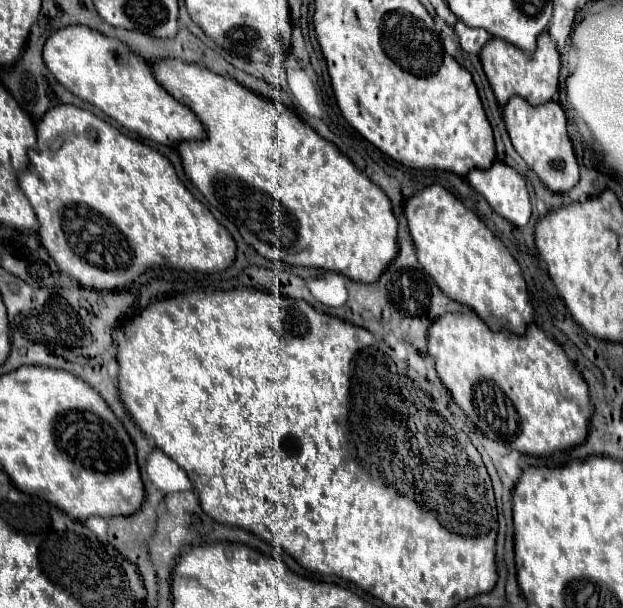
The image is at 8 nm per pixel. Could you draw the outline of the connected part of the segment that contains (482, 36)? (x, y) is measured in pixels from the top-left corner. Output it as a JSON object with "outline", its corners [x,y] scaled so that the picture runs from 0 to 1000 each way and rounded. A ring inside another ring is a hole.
{"outline":[[[743,36],[730,39],[730,59],[737,63],[737,72],[753,89],[769,89],[769,82],[778,76],[778,69],[788,63],[785,53],[772,46],[753,46]]]}

